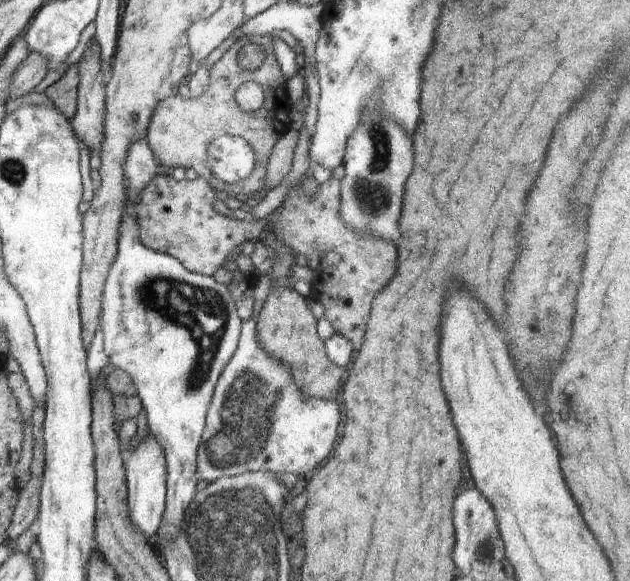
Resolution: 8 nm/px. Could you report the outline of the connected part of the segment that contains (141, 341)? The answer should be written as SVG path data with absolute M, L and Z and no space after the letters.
M136 139L128 147L124 159L126 177L126 207L118 229L118 252L108 273L103 289L102 317L99 328L104 334L104 352L109 366L126 371L148 416L150 434L160 443L166 463L166 504L162 523L153 538L155 548L174 541L182 529L184 511L192 503L196 492L196 457L205 427L208 405L213 397L217 380L223 368L236 352L241 335L242 321L237 315L236 305L228 287L218 284L212 276L188 271L180 261L170 255L152 251L140 241L138 225L138 197L142 189L161 169L154 160L152 149L146 139Z

